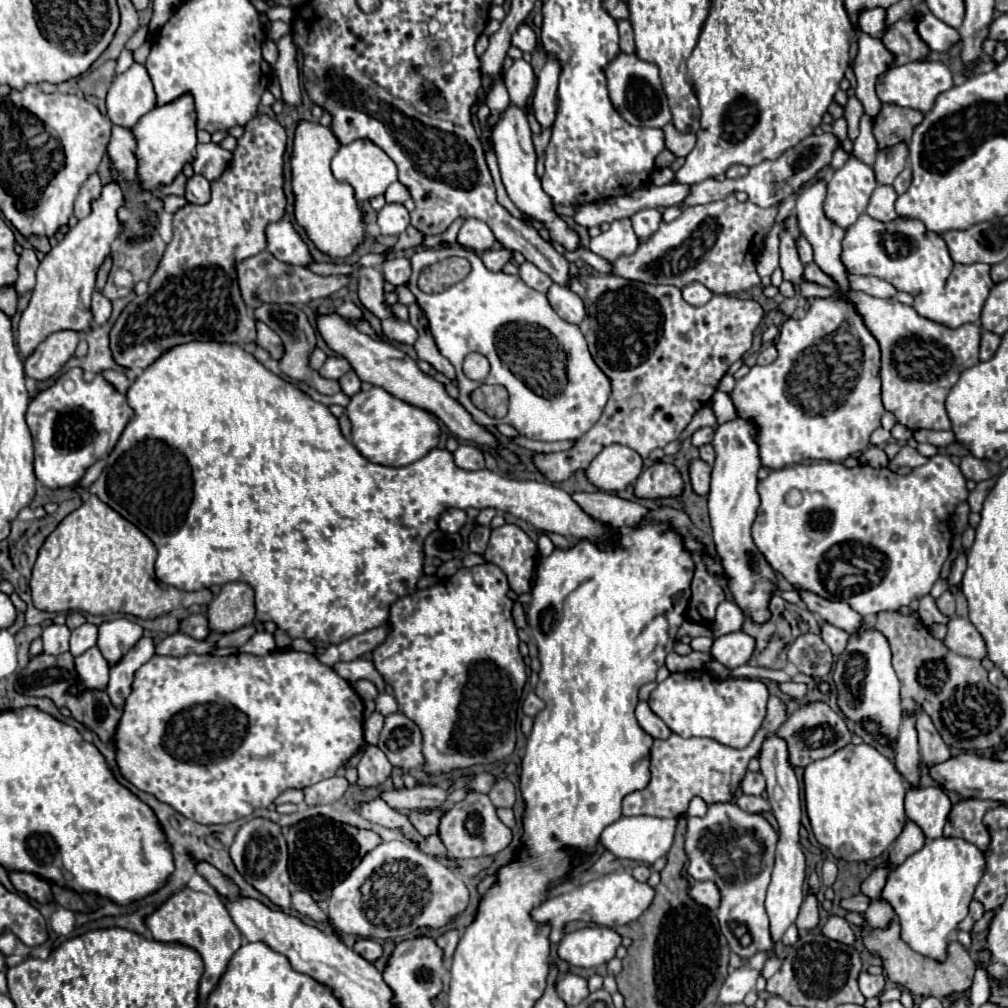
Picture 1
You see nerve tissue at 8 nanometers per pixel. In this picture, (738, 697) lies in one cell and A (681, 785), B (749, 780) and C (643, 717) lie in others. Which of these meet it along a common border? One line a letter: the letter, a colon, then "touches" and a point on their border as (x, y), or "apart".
A: touches (714, 739)
B: apart
C: touches (658, 716)

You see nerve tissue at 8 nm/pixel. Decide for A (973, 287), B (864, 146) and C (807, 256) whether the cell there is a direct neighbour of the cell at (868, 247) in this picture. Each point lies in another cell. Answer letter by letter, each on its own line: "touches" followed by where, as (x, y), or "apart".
A: touches (940, 288)
B: apart
C: apart

